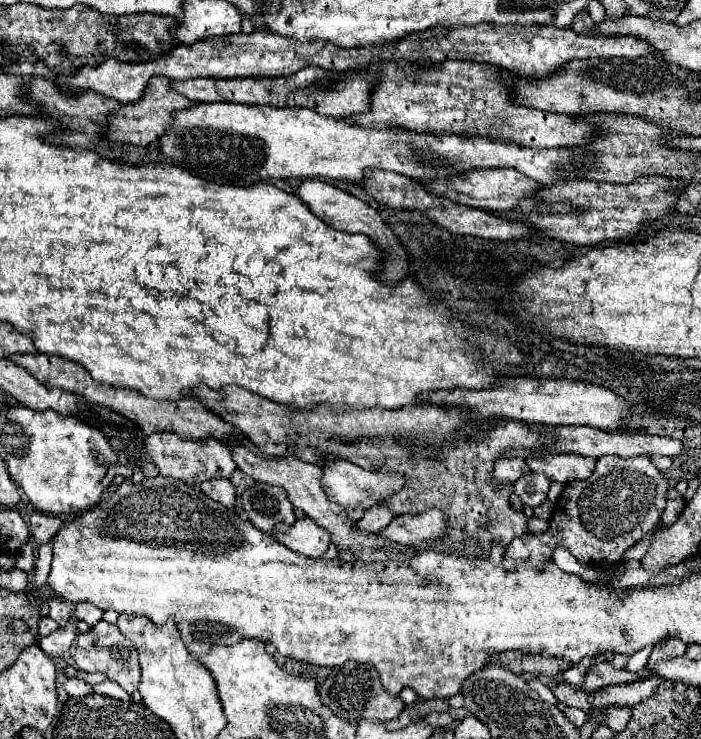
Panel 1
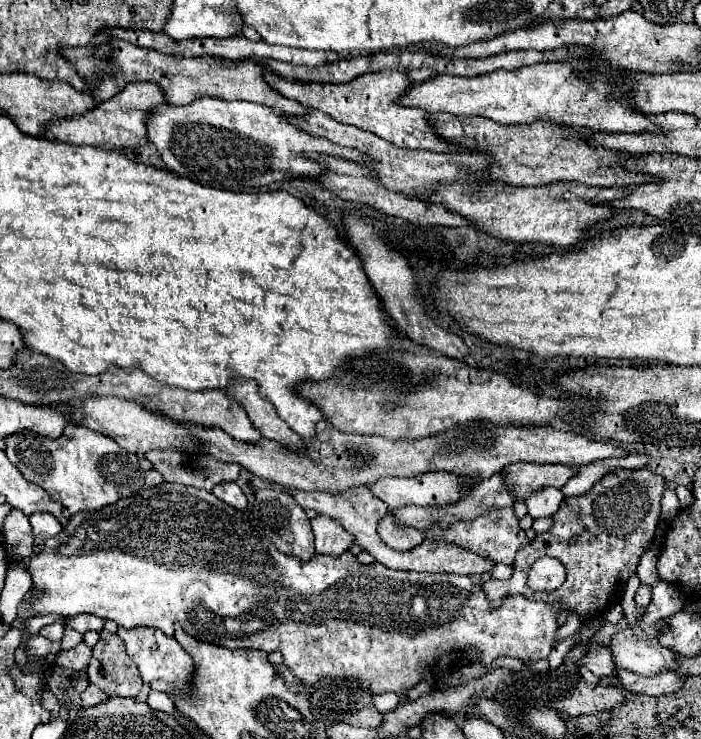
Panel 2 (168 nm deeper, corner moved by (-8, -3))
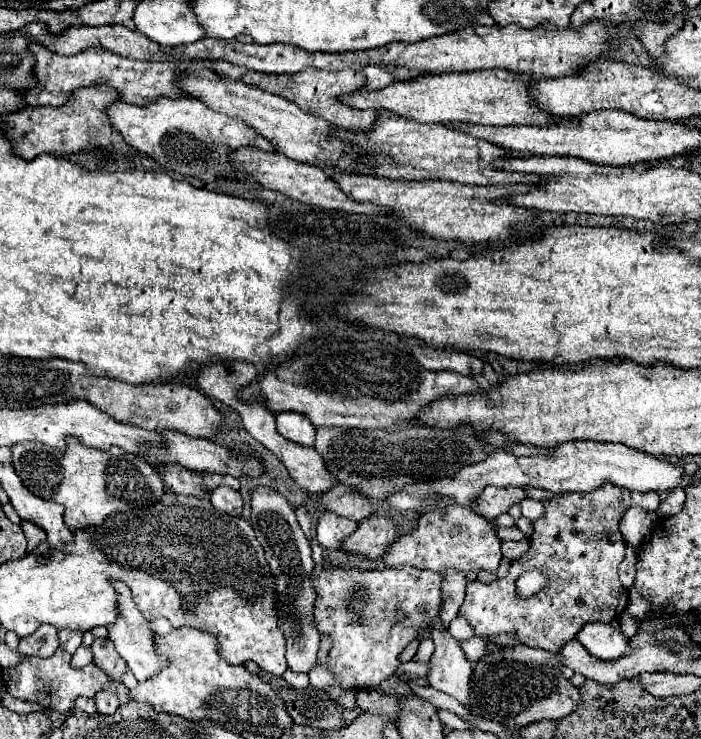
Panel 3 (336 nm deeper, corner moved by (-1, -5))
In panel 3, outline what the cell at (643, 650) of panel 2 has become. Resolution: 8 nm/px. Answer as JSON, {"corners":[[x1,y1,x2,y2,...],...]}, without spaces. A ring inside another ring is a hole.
{"corners":[[588,623,582,627,582,631,576,637,590,655,612,661,618,657,624,657,630,651,630,641,620,631,620,627,606,625,606,623]]}

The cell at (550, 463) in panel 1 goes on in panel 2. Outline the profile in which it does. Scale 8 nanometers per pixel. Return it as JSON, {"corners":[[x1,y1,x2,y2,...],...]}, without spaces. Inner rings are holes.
{"corners":[[513,463,503,471,505,483,515,501,525,501,527,495,539,491,543,487,561,489,567,479,571,479,577,471,565,465,537,465,537,463]]}

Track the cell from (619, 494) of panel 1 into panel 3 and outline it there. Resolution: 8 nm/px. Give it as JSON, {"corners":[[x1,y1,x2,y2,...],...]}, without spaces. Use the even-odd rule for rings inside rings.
{"corners":[[602,485,590,493,560,493,550,501,544,501,546,513,538,521,534,521,534,533,530,537,530,549,516,561,512,561,506,579,498,579,496,583,480,583,472,581,466,587,466,599,462,603,460,613,468,619,474,627,476,635,480,637,494,637,500,633,516,633,522,643,528,647,538,647,546,651,560,651,566,641,572,641,578,635,582,625,590,621,612,623,626,611,628,605,628,591,618,581,618,565,624,561,626,555,626,541,620,533,620,521,630,507,642,507,644,511,656,511,660,503,660,495,656,491,630,491,616,485],[530,569,542,569,550,575,550,585,538,591,530,599,520,599,516,595,516,579]]}

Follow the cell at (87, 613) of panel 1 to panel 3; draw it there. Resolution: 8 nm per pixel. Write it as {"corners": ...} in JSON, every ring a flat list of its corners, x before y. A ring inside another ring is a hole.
{"corners":[[62,629,58,633,60,637,60,647,66,649,68,653,74,653,82,645,82,635,84,633,74,633,74,629]]}

